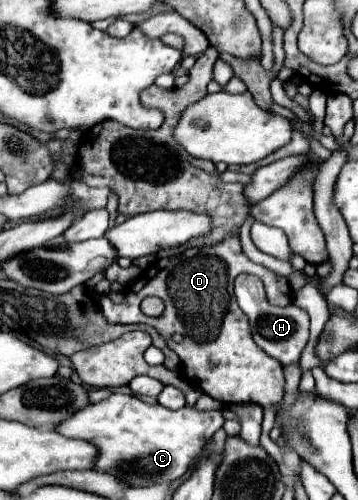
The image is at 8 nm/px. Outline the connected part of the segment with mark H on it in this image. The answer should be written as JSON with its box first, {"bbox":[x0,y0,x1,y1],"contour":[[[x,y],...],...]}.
{"bbox":[235,275,309,367],"contour":[[[239,275],[235,279],[235,295],[237,295],[239,307],[243,309],[243,313],[247,315],[247,319],[251,323],[251,333],[253,333],[255,343],[265,353],[275,357],[283,367],[299,361],[299,355],[309,341],[309,315],[293,303],[287,307],[269,305],[269,301],[265,297],[265,289],[261,287],[259,277],[255,277],[255,275]]]}

